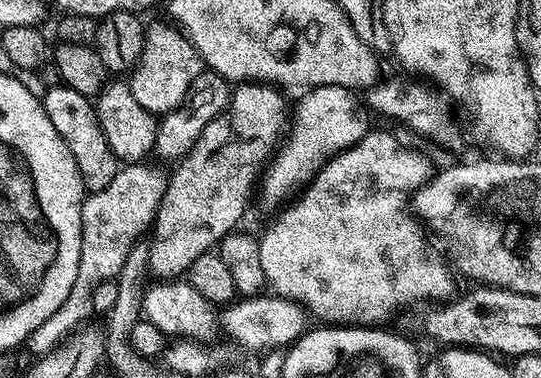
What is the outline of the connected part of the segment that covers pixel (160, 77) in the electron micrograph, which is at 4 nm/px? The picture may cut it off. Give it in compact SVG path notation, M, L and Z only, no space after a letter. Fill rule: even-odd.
M155 22L146 27L140 56L129 74L133 97L141 103L141 108L156 116L166 116L176 110L186 100L193 80L204 69L203 60L196 52L195 45L178 25L167 22Z

